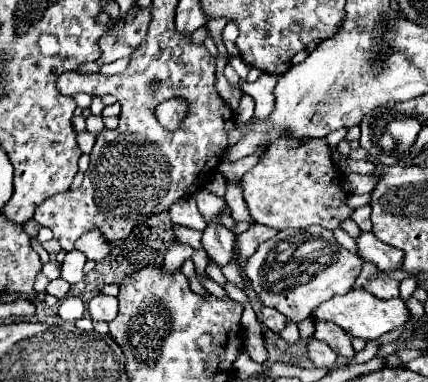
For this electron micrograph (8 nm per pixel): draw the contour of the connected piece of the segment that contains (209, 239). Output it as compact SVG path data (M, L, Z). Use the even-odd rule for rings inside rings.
M207 225L207 229L203 231L203 239L201 239L209 259L213 259L219 267L225 267L231 257L233 257L233 243L235 243L235 235L221 227L221 225Z

